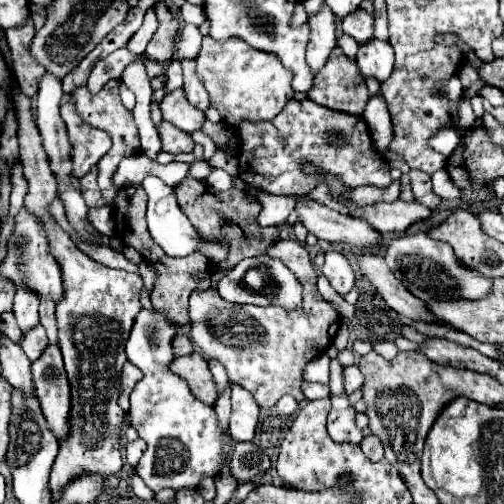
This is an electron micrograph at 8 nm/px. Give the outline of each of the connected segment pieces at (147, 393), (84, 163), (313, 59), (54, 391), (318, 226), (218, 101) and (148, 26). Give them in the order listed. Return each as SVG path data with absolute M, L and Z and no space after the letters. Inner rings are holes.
M140 310L126 342L128 360L144 372L144 378L130 394L128 410L130 424L148 444L148 450L136 466L136 474L154 492L162 488L196 488L202 476L216 476L222 468L222 434L214 408L196 400L188 384L180 376L168 372L168 364L174 358L170 348L172 338L172 322L168 322L160 312L152 314L148 310Z
M70 100L62 104L60 114L62 114L62 120L66 122L68 140L72 144L72 150L70 150L72 176L82 178L110 150L112 140L108 138L108 134L104 134L104 130L84 124L80 116L74 112L74 106Z
M324 4L316 16L308 18L310 22L310 42L306 48L306 62L314 74L318 74L336 46L336 26L334 26L334 14L332 10Z
M48 346L44 354L32 364L32 376L36 384L36 396L40 400L42 414L56 434L64 440L70 432L70 384L66 378L62 354L58 346Z
M304 194L292 196L296 200L296 214L304 228L320 240L344 242L356 248L374 248L380 242L380 234L358 218L344 216L322 202L316 202Z
M204 36L200 54L194 62L196 76L210 94L210 104L220 112L222 122L230 128L240 126L240 122L272 120L294 96L290 86L292 74L280 64L280 60L272 58L272 54L250 48L240 38L216 42L214 38Z
M148 8L146 16L144 16L144 24L128 42L128 50L132 50L134 54L144 54L144 48L146 48L148 40L152 38L152 34L156 32L156 28L158 28L158 20L154 14L154 8Z

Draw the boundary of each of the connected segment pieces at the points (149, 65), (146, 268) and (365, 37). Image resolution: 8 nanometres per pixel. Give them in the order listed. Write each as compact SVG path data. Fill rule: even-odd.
M144 60L144 66L146 66L146 72L148 72L148 78L150 78L150 82L152 82L152 88L154 90L158 90L160 86L162 86L162 66L158 64L158 62L154 62L154 60Z
M142 262L138 266L138 272L140 272L142 280L144 280L144 286L148 288L148 294L152 294L152 288L156 284L156 270L154 270L154 266L150 262Z
M358 8L342 20L342 30L344 34L352 36L358 44L364 44L374 36L374 20L366 10Z

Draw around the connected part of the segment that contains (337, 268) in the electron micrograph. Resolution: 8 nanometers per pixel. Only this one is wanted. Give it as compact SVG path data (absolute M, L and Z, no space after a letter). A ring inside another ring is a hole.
M328 250L324 252L324 266L322 266L322 274L328 278L328 282L332 284L332 288L338 292L338 294L348 294L354 286L354 270L348 262L348 258L336 250Z

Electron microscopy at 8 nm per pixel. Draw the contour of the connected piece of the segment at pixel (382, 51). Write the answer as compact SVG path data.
M372 38L368 46L360 46L356 54L356 64L364 78L376 78L378 82L384 82L388 74L392 74L394 68L394 50L388 42Z

